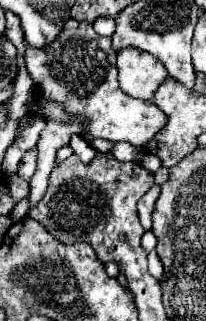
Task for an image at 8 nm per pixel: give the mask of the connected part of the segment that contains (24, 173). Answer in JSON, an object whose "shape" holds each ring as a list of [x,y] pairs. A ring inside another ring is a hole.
{"shape":[[[34,146],[32,150],[28,150],[28,154],[24,154],[22,162],[20,162],[20,168],[18,168],[18,176],[24,178],[24,180],[30,180],[32,174],[36,172],[36,158],[38,158],[38,148]]]}

